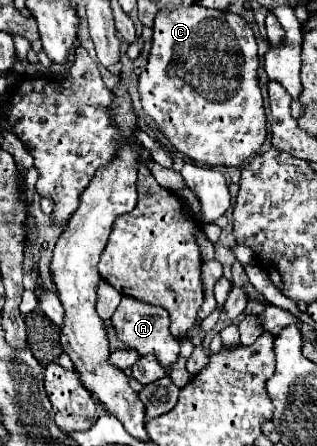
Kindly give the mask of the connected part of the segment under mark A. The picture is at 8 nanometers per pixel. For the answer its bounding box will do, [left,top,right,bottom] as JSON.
[112,297,180,367]

